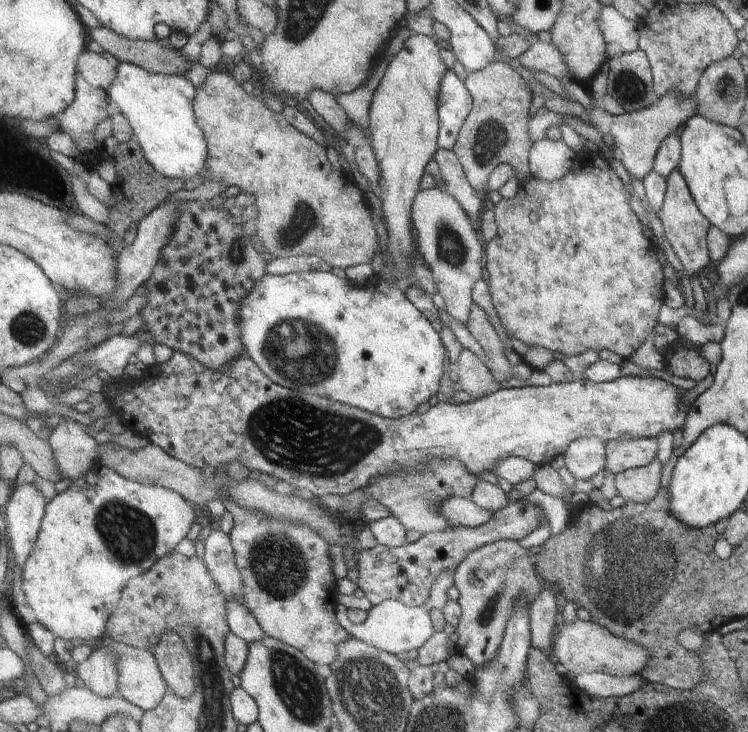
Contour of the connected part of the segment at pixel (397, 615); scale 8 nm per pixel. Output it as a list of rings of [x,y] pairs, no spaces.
[[[389,599],[380,605],[374,605],[370,611],[370,617],[363,624],[355,624],[349,618],[348,611],[343,605],[338,605],[338,619],[340,623],[351,633],[352,637],[375,645],[377,648],[399,656],[411,651],[418,651],[433,636],[433,620],[429,611],[424,607],[412,607],[404,602]]]

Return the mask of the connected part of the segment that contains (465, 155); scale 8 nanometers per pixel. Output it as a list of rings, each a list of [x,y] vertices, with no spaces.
[[[499,60],[488,64],[483,70],[468,73],[465,84],[474,98],[474,110],[463,125],[454,151],[460,158],[471,186],[489,205],[494,198],[487,186],[491,172],[499,164],[509,162],[514,168],[520,169],[523,180],[533,178],[530,169],[532,147],[529,140],[529,120],[536,99],[522,74],[511,64]]]

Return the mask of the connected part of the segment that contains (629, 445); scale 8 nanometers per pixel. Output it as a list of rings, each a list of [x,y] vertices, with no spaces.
[[[631,439],[628,441],[604,442],[604,469],[614,475],[627,469],[648,465],[656,458],[657,445],[655,439]]]

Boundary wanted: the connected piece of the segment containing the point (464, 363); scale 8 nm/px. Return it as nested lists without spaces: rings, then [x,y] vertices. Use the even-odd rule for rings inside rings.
[[[463,348],[455,367],[462,390],[473,397],[493,393],[496,378],[485,362],[472,350]]]

